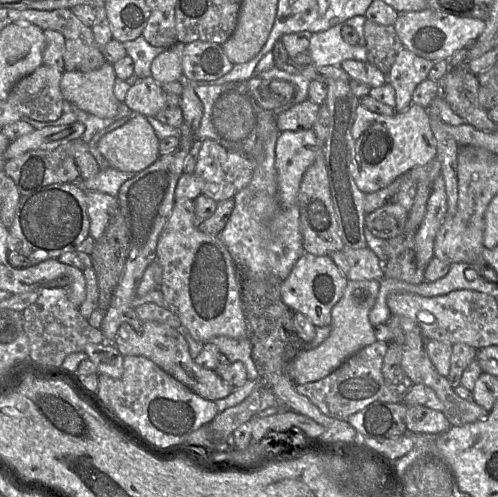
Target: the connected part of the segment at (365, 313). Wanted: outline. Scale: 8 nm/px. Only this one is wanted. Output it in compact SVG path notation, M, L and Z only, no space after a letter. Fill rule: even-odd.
M349 280L340 300L331 310L331 332L313 349L301 350L288 364L288 375L295 384L318 381L334 370L360 349L376 341L369 312L375 305L379 292L379 280Z

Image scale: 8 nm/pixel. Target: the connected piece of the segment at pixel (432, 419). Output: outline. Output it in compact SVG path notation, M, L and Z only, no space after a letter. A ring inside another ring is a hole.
M422 405L407 406L405 424L407 433L433 435L442 434L451 427L442 411L432 410Z

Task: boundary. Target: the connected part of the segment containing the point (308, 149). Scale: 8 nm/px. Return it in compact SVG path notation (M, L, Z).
M313 129L280 132L275 148L275 168L281 208L297 204L302 177L319 152L320 143Z

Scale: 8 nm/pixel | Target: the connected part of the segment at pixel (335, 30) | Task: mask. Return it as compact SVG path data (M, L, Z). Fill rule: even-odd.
M365 15L354 16L330 29L312 33L308 52L311 56L313 67L340 66L345 60L367 61L367 49L365 47L364 24L367 21ZM350 26L358 34L358 45L347 43L341 35L341 28Z

